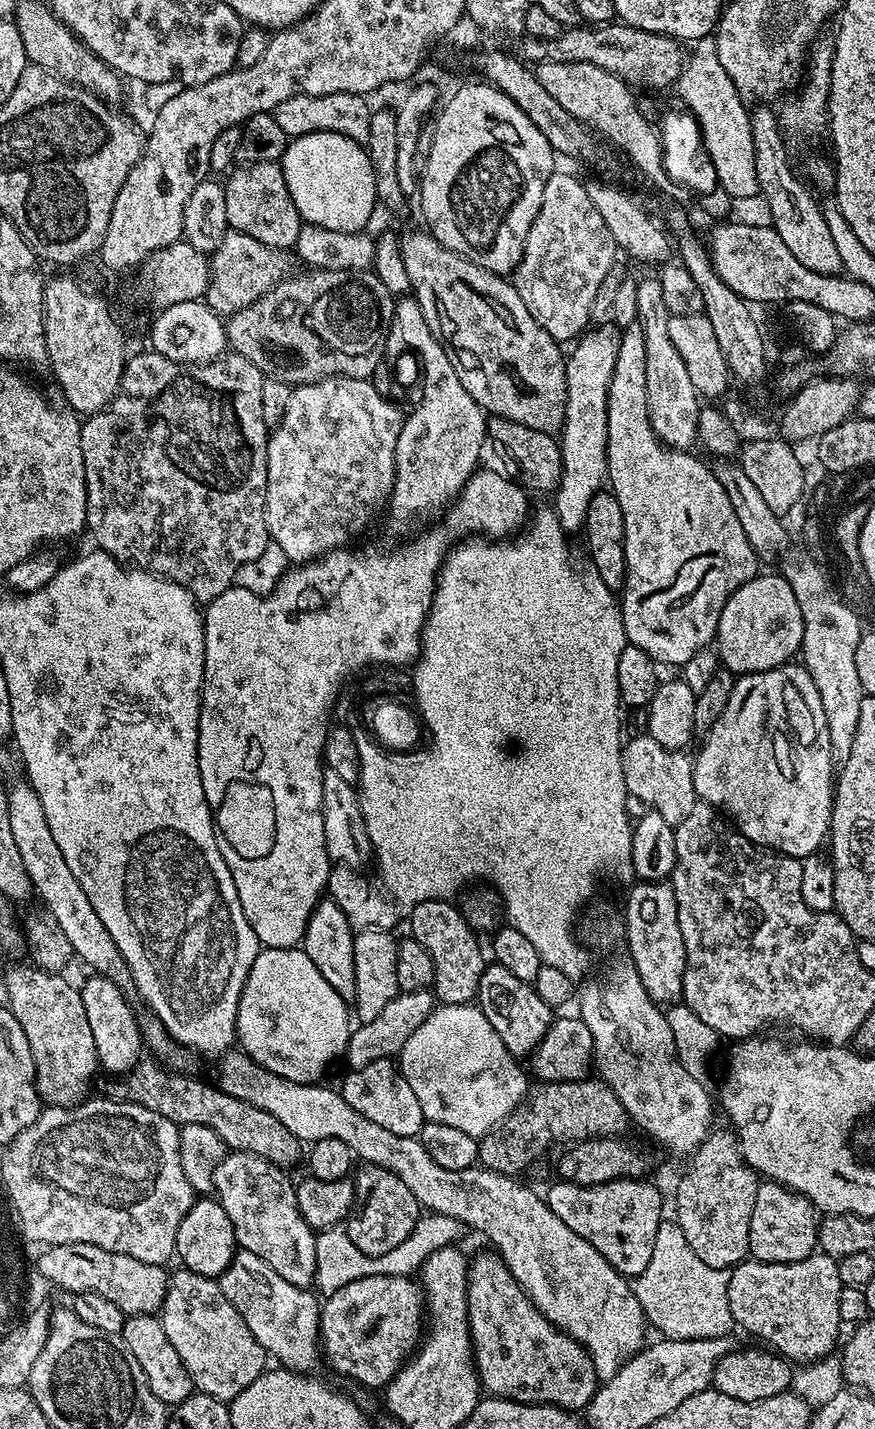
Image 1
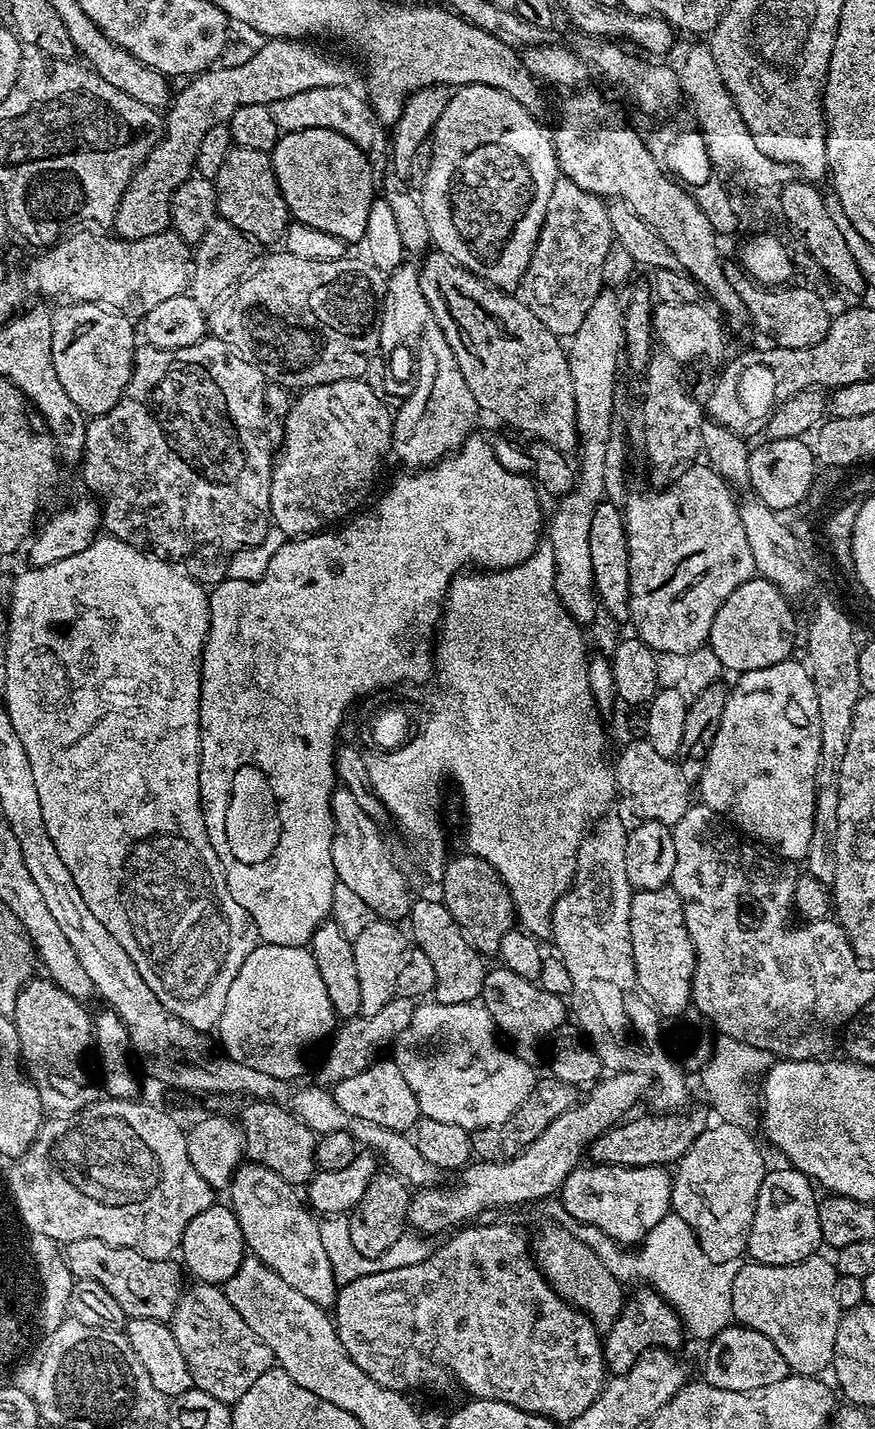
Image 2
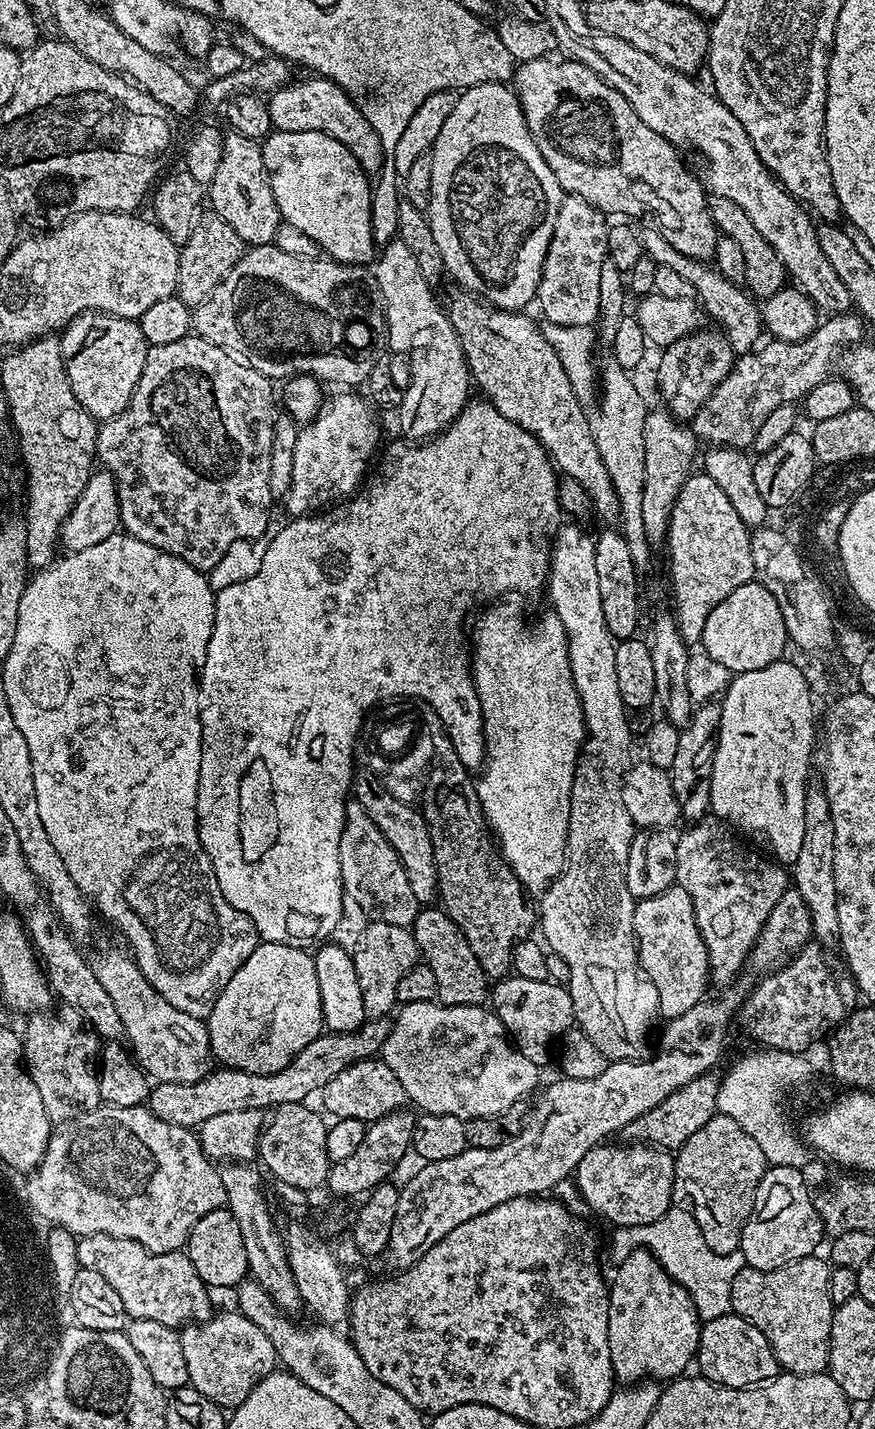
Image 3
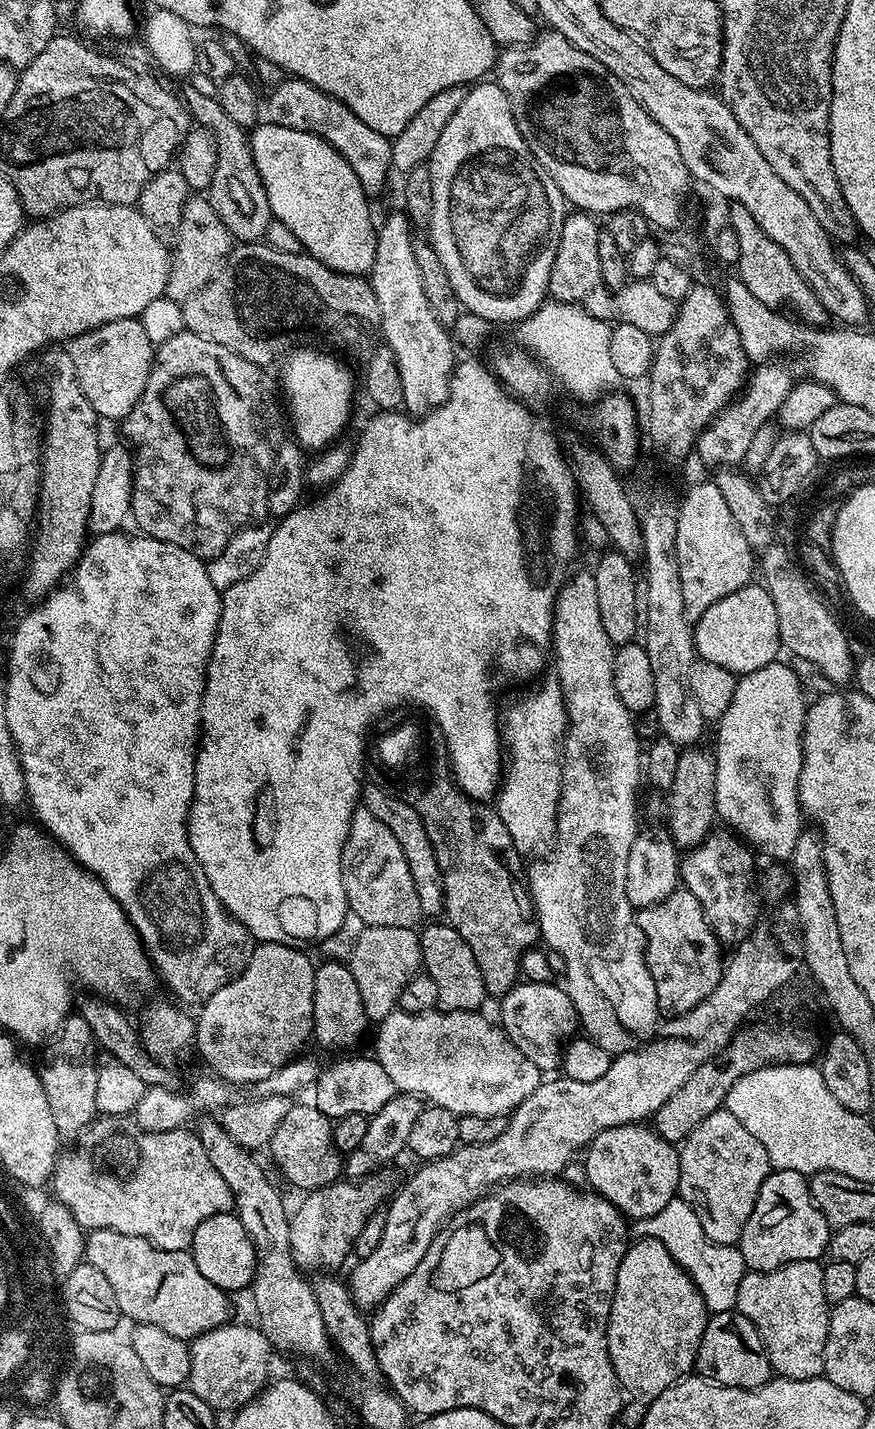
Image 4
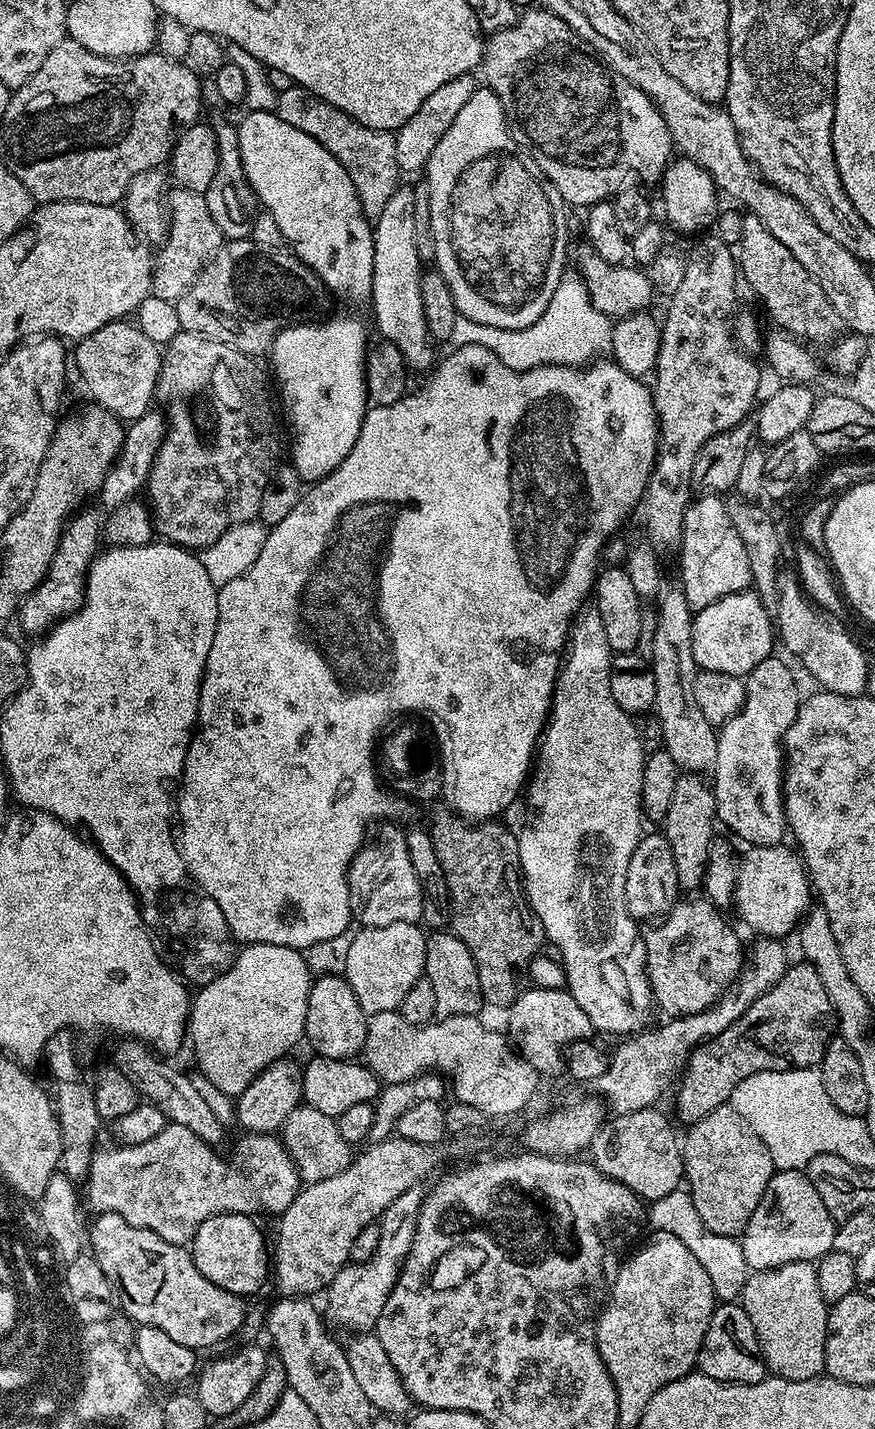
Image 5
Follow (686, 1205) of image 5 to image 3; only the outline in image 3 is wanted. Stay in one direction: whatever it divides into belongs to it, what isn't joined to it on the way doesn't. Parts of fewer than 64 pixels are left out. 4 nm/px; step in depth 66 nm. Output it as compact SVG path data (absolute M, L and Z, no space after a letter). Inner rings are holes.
M680 1205L668 1208L662 1218L638 1226L618 1226L612 1230L608 1252L615 1265L620 1265L634 1250L645 1247L655 1254L662 1267L690 1294L700 1318L713 1320L731 1311L734 1278L747 1267L739 1249L720 1255L710 1249L694 1216Z

